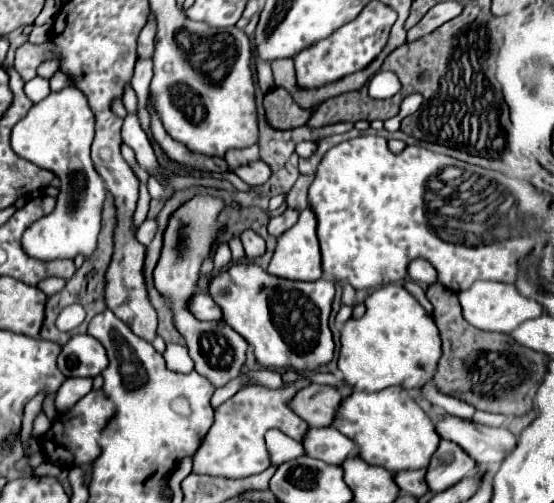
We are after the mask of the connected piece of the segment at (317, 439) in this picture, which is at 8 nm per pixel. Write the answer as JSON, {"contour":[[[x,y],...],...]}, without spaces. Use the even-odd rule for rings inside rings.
{"contour":[[[333,426],[329,428],[309,428],[307,438],[303,440],[307,456],[323,460],[327,464],[341,466],[347,458],[359,456],[353,440],[337,432]]]}

